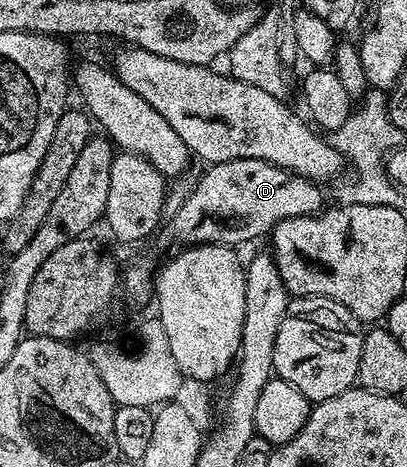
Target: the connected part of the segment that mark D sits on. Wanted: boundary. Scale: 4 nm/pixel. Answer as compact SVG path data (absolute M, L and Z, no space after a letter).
M229 160L216 162L206 167L207 171L199 178L195 191L175 210L175 215L166 219L161 234L171 242L180 242L180 247L189 246L230 246L239 248L242 242L251 242L254 238L270 235L281 220L297 216L318 214L324 209L323 194L318 185L302 178L300 174L289 172L280 166L269 164L265 160Z

